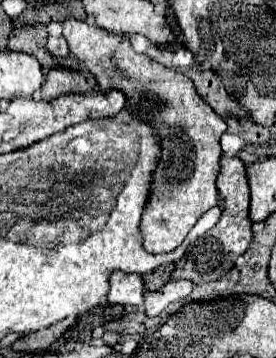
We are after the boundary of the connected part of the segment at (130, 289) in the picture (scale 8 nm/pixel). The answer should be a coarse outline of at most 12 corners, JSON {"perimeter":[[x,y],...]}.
{"perimeter":[[115,272],[109,304],[143,304],[143,278]]}

